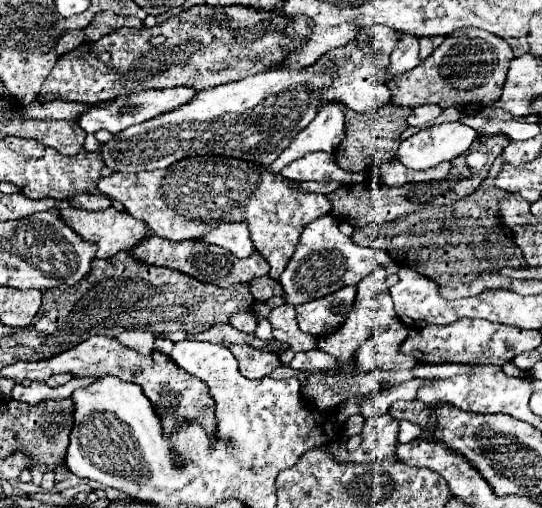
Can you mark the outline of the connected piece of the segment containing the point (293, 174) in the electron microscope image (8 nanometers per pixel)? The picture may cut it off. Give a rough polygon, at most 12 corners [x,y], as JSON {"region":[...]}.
{"region":[[307,153],[280,171],[292,181],[363,183],[338,167],[333,153]]}

